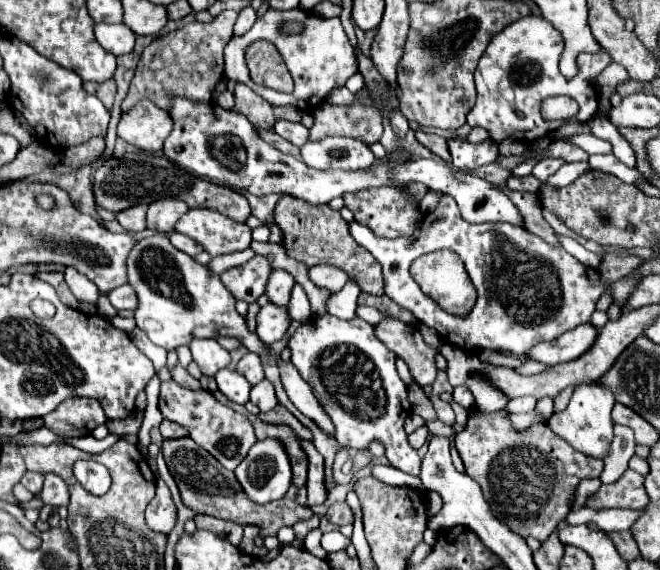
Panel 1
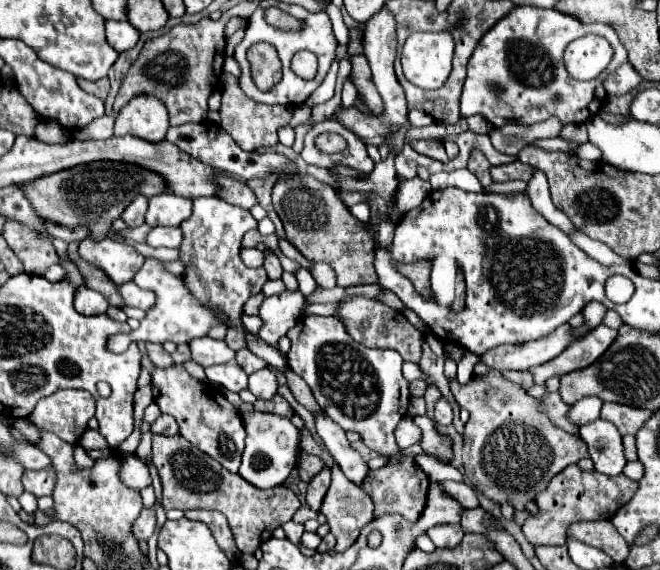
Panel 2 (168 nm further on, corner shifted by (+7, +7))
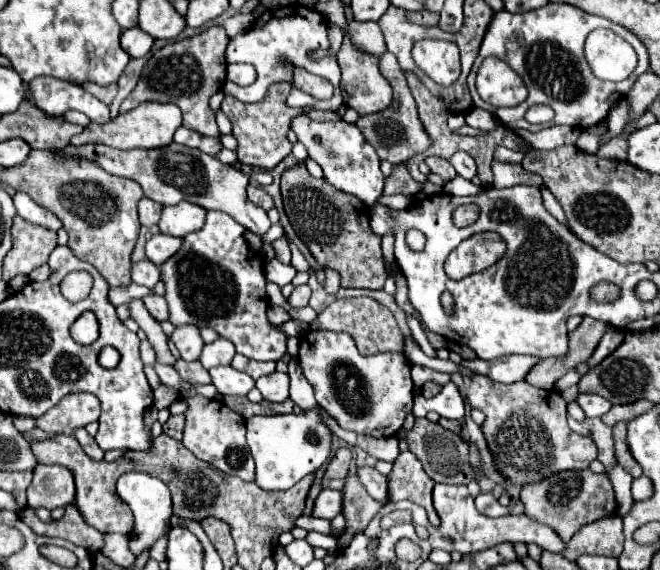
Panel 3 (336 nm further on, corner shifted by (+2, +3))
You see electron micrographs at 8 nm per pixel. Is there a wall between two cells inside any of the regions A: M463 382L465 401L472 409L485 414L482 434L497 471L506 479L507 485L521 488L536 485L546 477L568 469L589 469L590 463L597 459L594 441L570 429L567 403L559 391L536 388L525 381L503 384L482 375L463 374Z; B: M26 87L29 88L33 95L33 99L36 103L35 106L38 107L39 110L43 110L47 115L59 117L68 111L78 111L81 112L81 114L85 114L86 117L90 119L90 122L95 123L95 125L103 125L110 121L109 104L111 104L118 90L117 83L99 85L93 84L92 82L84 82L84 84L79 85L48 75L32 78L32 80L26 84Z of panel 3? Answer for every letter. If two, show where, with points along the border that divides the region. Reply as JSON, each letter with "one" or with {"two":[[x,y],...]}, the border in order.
{"A":"one","B":{"two":[[81,87],[95,96],[108,105]]}}

